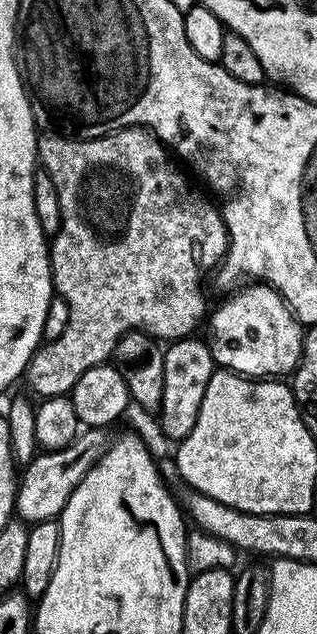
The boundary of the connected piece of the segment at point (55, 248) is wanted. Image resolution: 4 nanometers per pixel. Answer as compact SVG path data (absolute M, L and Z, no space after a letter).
M130 128L128 130L114 130L111 134L104 134L101 138L66 138L52 132L37 139L37 156L44 173L55 180L55 192L59 192L59 212L61 213L61 227L57 234L52 235L49 248L49 267L53 273L53 288L56 297L62 298L67 304L67 328L63 328L63 336L53 342L45 342L38 346L25 369L24 381L29 381L31 389L41 398L54 398L60 394L68 395L73 386L87 372L87 368L95 368L108 363L113 356L113 349L119 339L132 330L141 330L150 338L158 340L176 340L187 338L201 322L205 314L205 290L201 285L205 282L208 270L216 271L222 265L225 251L229 248L229 233L221 215L218 203L204 189L196 190L185 179L186 171L177 170L178 163L171 157L165 143L159 141L156 134L145 128Z

